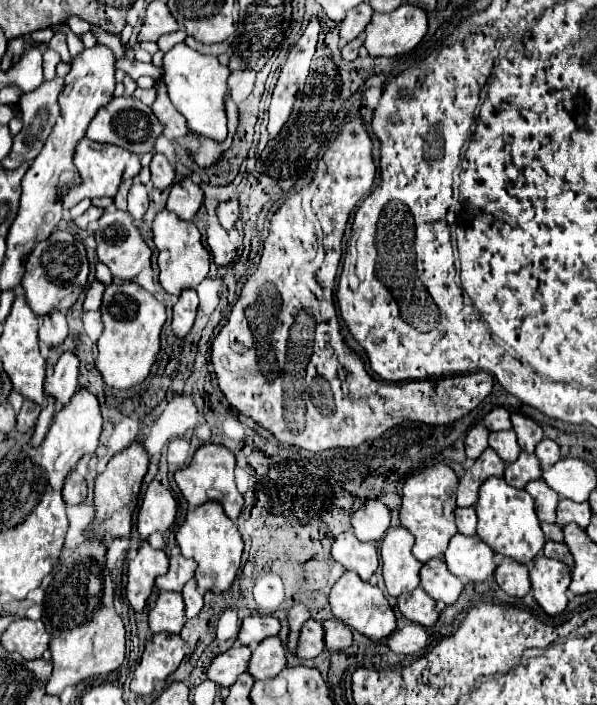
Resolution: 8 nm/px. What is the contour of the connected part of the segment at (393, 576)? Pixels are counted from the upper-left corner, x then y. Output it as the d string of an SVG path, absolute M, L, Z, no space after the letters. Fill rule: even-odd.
M403 526L389 530L381 544L385 586L395 598L419 586L419 570L423 564L411 554L411 548L413 534L409 534Z

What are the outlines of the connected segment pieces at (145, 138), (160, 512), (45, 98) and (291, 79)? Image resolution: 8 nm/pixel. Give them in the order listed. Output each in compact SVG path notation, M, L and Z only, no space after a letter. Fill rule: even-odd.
M121 96L121 98L113 98L113 102L107 104L107 108L101 108L95 114L95 118L89 124L87 138L91 138L93 142L123 146L135 154L147 154L153 150L155 140L163 134L163 128L165 126L159 122L159 118L151 110L151 106L139 102L131 96Z
M153 480L143 496L139 516L137 516L137 530L141 538L149 538L153 532L165 532L173 526L177 512L177 502L171 492L157 480Z
M53 78L51 82L43 82L37 90L27 92L21 96L21 108L23 108L23 130L13 138L13 146L11 152L3 158L1 166L3 168L17 168L21 166L21 162L31 162L35 160L35 156L41 152L47 136L51 134L55 120L59 116L59 104L57 104L57 96L59 90L63 90L63 78Z
M313 18L309 22L309 26L305 28L303 36L299 38L299 42L295 44L295 48L291 50L291 54L279 74L277 86L271 96L271 106L269 106L269 124L267 124L269 138L275 138L291 116L293 104L297 100L297 92L305 84L309 64L315 54L317 34L319 34L319 22L317 22L317 18Z

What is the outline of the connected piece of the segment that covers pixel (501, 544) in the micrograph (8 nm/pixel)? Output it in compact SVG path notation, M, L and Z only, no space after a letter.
M487 478L479 490L479 500L475 504L479 524L477 524L477 536L491 546L493 552L513 558L517 562L531 562L545 544L545 536L535 512L533 498L525 490L517 490L505 482L505 478Z

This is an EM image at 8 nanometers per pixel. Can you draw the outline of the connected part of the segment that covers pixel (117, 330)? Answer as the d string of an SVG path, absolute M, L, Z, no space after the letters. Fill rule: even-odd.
M135 282L127 284L111 284L103 294L101 304L105 330L97 342L97 370L101 372L105 384L117 390L129 390L141 384L159 350L161 350L161 328L165 324L165 304L159 302L153 294L143 290Z

